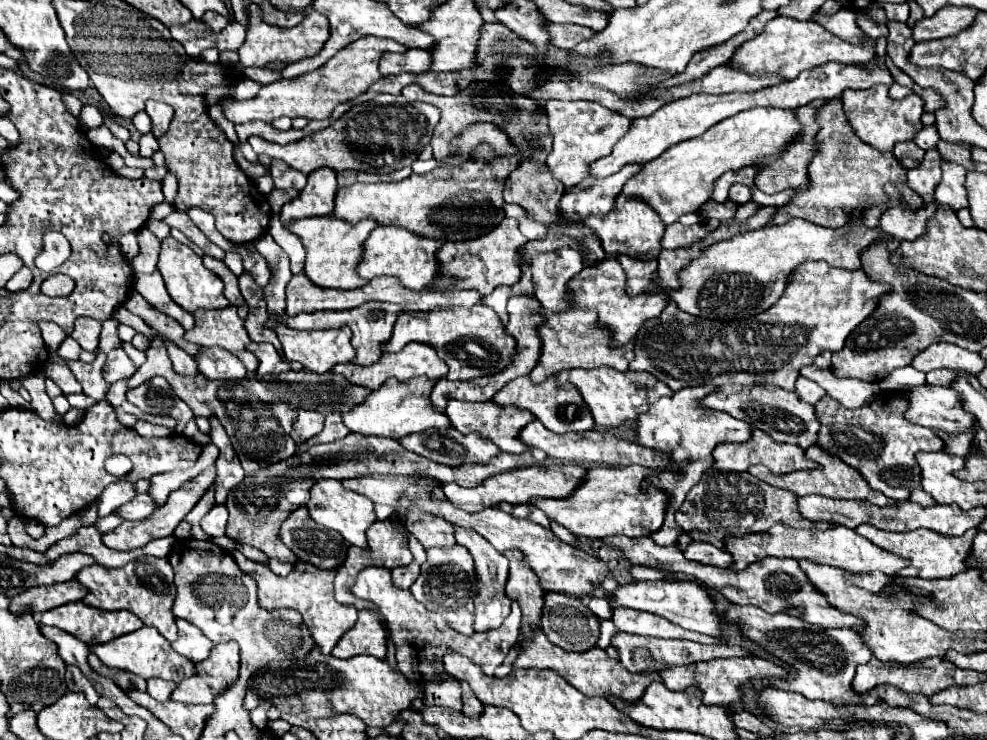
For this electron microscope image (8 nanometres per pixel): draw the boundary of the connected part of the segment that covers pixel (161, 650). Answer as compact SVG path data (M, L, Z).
M143 626L137 632L125 634L117 640L111 640L111 642L103 644L103 646L93 646L91 652L95 652L105 666L127 670L127 672L133 672L141 678L163 678L163 680L181 682L183 678L189 678L189 676L195 674L195 662L177 654L171 648L171 644L151 626Z

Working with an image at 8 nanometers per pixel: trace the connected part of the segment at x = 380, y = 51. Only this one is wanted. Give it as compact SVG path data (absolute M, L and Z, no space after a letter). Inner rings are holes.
M365 36L359 38L357 42L349 44L345 50L337 52L331 60L327 60L323 66L317 70L297 76L293 80L277 80L273 84L263 86L261 94L253 100L223 100L223 110L229 120L235 124L247 122L247 120L263 120L263 122L273 122L279 116L305 116L309 120L325 120L331 116L333 108L341 102L347 102L359 94L363 94L373 82L381 78L379 72L379 60L385 52L403 52L407 50L399 42L393 40L381 40L375 36Z

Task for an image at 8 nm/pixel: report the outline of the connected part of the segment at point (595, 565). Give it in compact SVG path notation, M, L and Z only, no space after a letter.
M417 482L417 486L409 486L409 490L405 490L405 494L401 496L401 508L411 510L411 508L419 508L421 512L433 514L433 516L441 516L447 522L453 522L457 526L467 526L471 530L477 530L477 534L481 534L485 540L489 540L489 544L495 550L521 550L525 554L527 564L535 570L535 574L541 580L541 588L547 592L563 592L569 596L577 596L583 598L587 596L593 588L597 588L605 574L607 574L607 562L595 558L593 554L587 554L575 546L569 546L561 540L557 540L557 536L527 520L527 518L515 518L503 510L495 510L495 508L485 508L477 514L469 514L465 510L457 510L449 500L445 502L433 502L433 498L429 498L429 494L433 494L433 490L441 486L441 482Z

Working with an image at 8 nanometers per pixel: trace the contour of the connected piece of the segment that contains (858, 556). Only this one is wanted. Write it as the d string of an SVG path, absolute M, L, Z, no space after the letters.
M775 524L771 528L771 534L767 532L767 534L747 534L743 538L727 538L727 550L733 556L733 564L729 568L736 571L745 570L745 566L759 562L767 556L793 558L793 560L805 558L809 562L827 564L827 566L833 566L833 568L839 568L845 572L853 572L853 574L881 570L881 572L889 574L891 578L895 578L897 572L909 564L909 562L905 562L905 558L881 550L879 546L869 542L867 538L861 538L855 530L849 530L843 526L837 526L833 530L825 530L825 532L813 532L813 530L791 530L783 524Z

